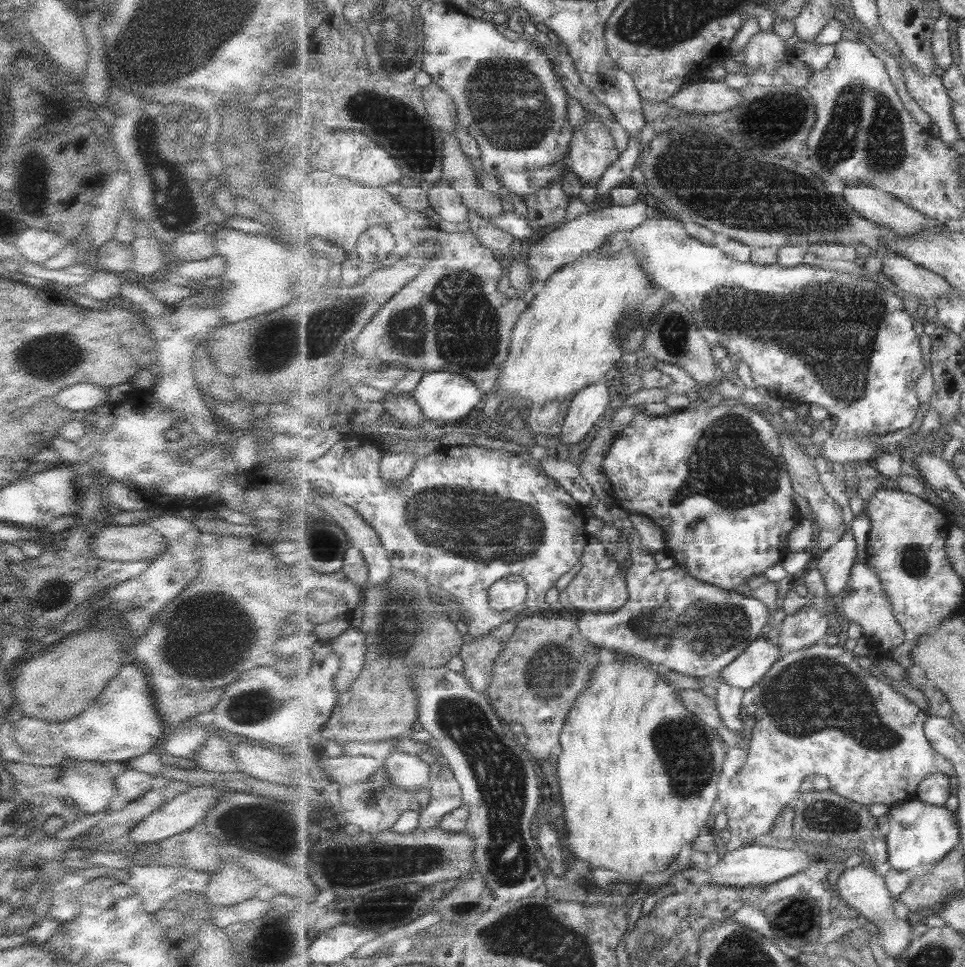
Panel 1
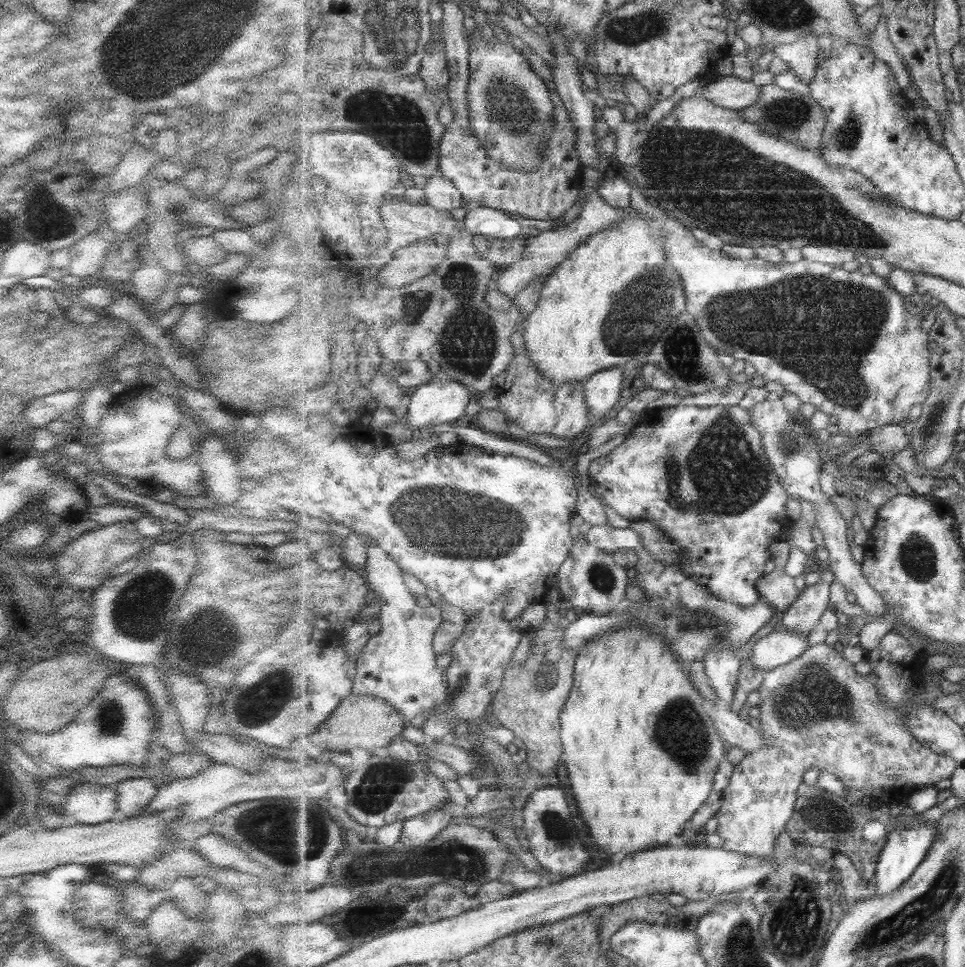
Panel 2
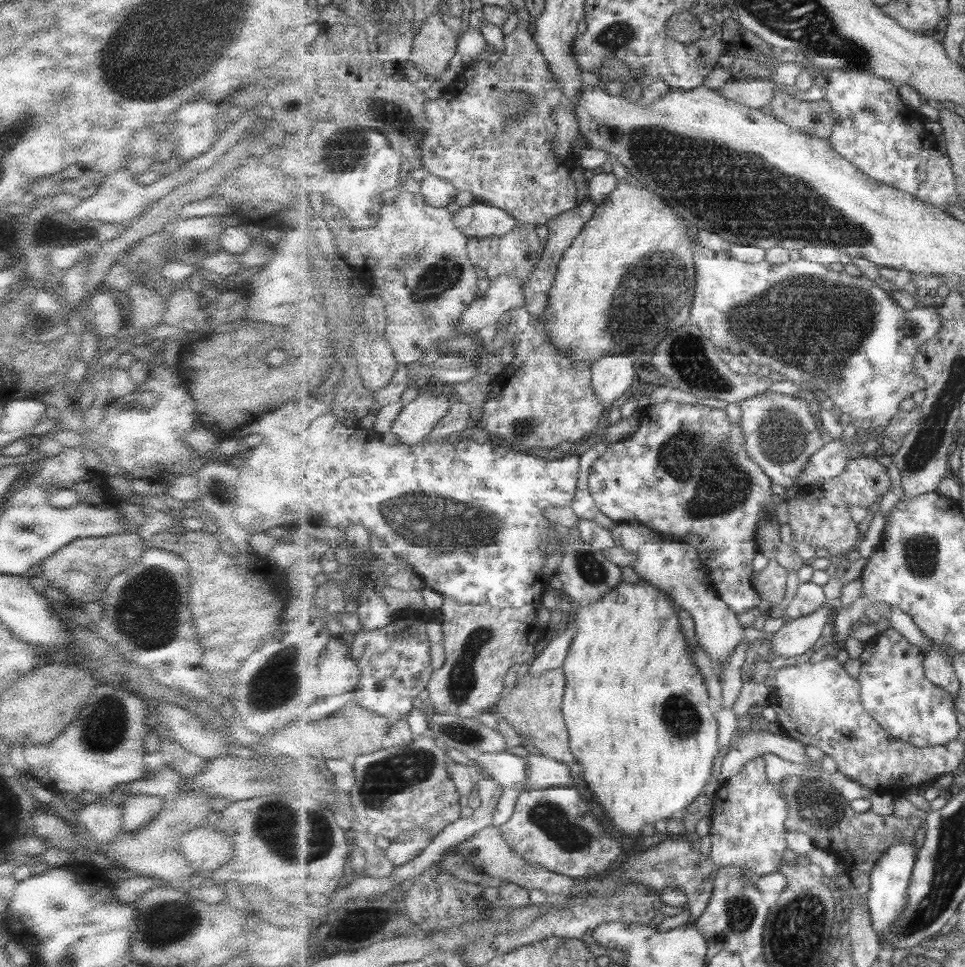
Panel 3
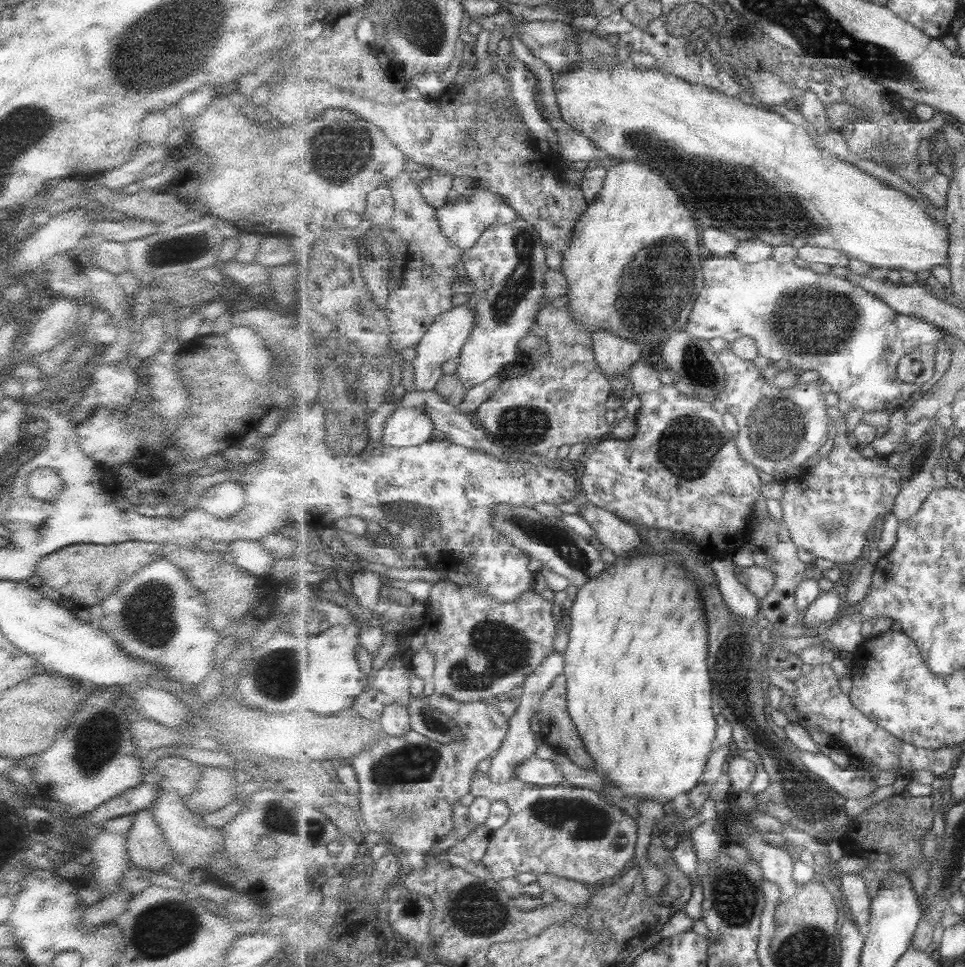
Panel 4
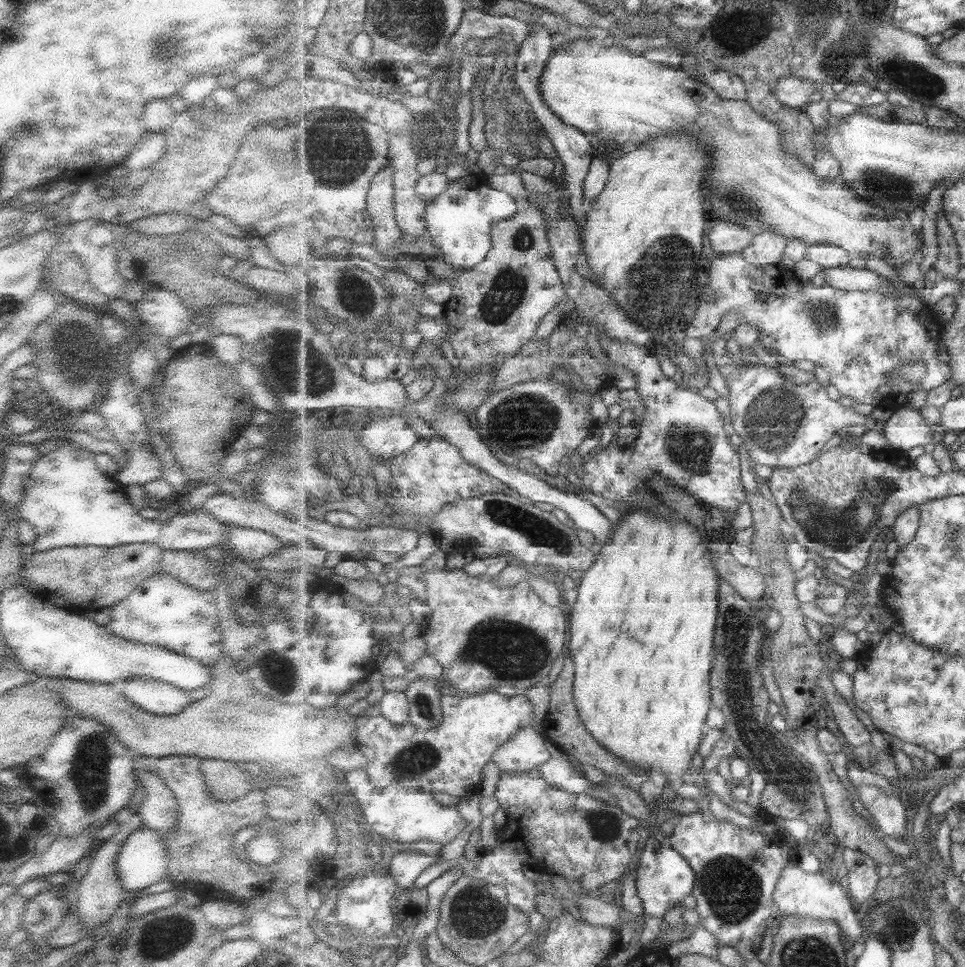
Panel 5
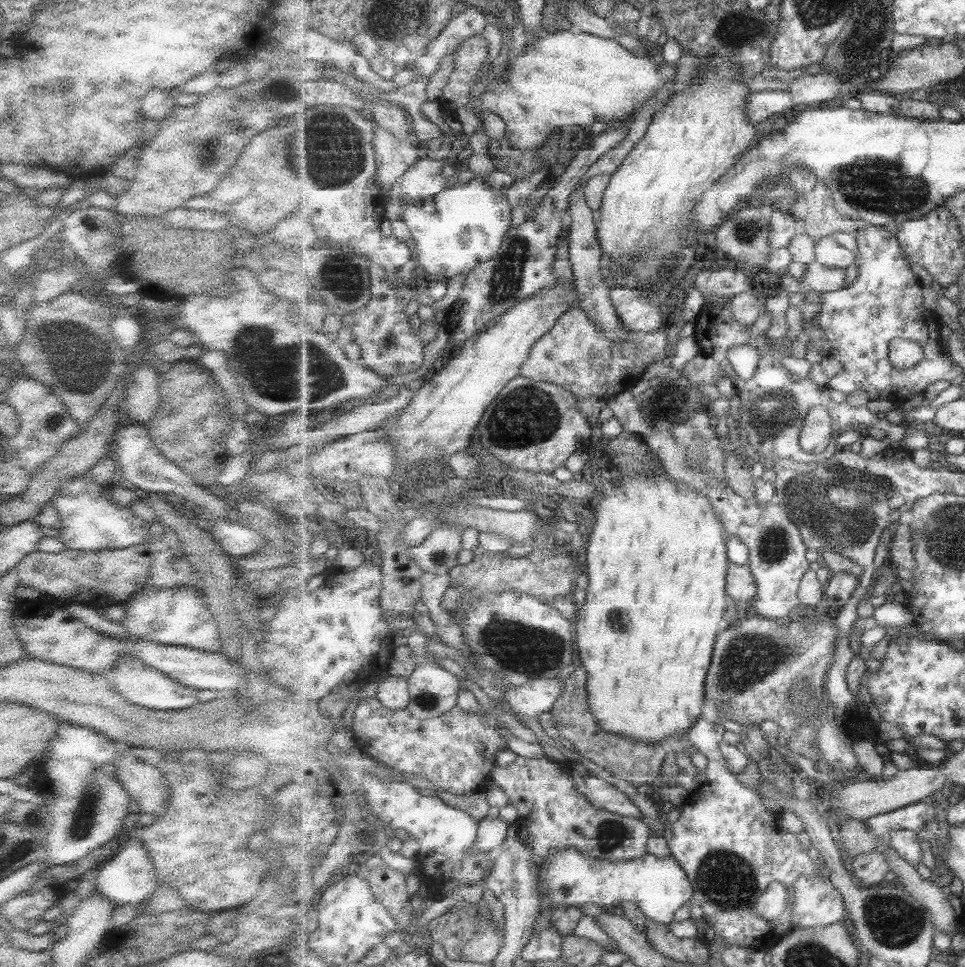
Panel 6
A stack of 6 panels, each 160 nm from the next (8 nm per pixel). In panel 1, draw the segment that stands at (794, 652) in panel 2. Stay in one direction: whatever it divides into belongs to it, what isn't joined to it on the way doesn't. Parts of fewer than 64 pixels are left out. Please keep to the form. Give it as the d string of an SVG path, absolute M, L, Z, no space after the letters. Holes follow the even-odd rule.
M770 635L751 643L741 656L722 670L720 676L723 676L725 685L741 688L747 693L758 684L781 656L777 640L775 635Z

